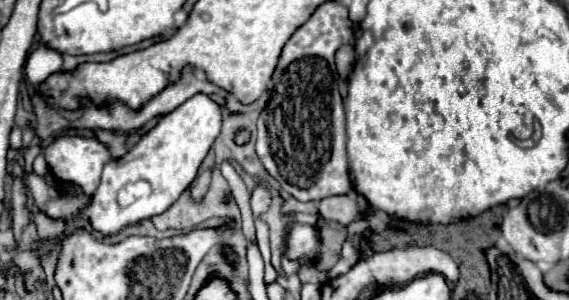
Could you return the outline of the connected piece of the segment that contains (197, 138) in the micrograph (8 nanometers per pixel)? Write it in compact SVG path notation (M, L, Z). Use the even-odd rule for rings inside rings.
M197 94L177 106L173 112L163 116L157 126L153 126L141 140L121 158L109 160L103 168L99 188L89 196L89 204L77 212L79 218L89 220L95 232L103 236L113 236L127 226L135 226L151 216L163 214L171 208L171 204L191 186L195 180L203 158L207 156L209 148L213 146L215 138L221 130L221 108L209 96ZM137 178L145 178L153 186L153 194L149 198L137 200L135 204L119 210L115 202L115 194L127 182L135 182Z

